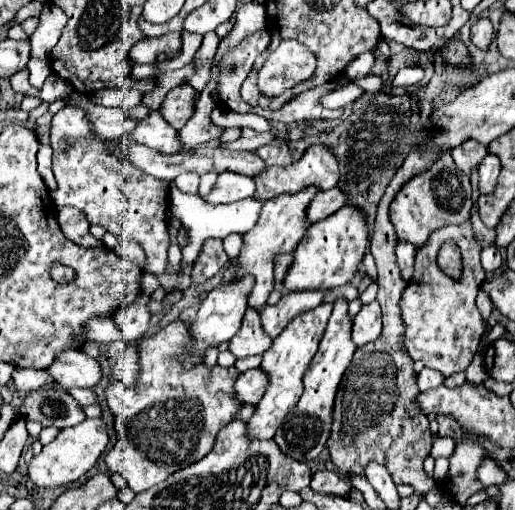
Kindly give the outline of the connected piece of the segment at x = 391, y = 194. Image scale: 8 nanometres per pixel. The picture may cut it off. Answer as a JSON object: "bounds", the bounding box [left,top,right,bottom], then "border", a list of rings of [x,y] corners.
{"bounds":[327,150,439,493],"border":[[[411,150],[405,158],[403,166],[393,176],[387,192],[377,208],[375,230],[371,238],[371,254],[377,262],[379,270],[379,294],[377,302],[383,308],[383,336],[375,342],[369,342],[363,348],[357,348],[353,362],[355,368],[349,368],[341,380],[335,412],[333,412],[333,430],[327,442],[331,452],[333,464],[347,474],[353,470],[355,474],[363,474],[365,462],[381,462],[389,474],[393,476],[395,484],[409,484],[417,493],[429,493],[435,480],[426,475],[423,460],[429,456],[429,448],[433,444],[433,436],[429,430],[429,420],[421,414],[417,406],[417,384],[415,384],[415,370],[413,360],[409,358],[403,342],[403,322],[401,322],[401,308],[399,298],[407,286],[407,282],[399,274],[399,266],[395,260],[395,240],[397,234],[393,224],[389,222],[389,204],[397,194],[397,188],[405,184],[415,174],[427,170],[439,154],[425,154],[423,150]]]}

